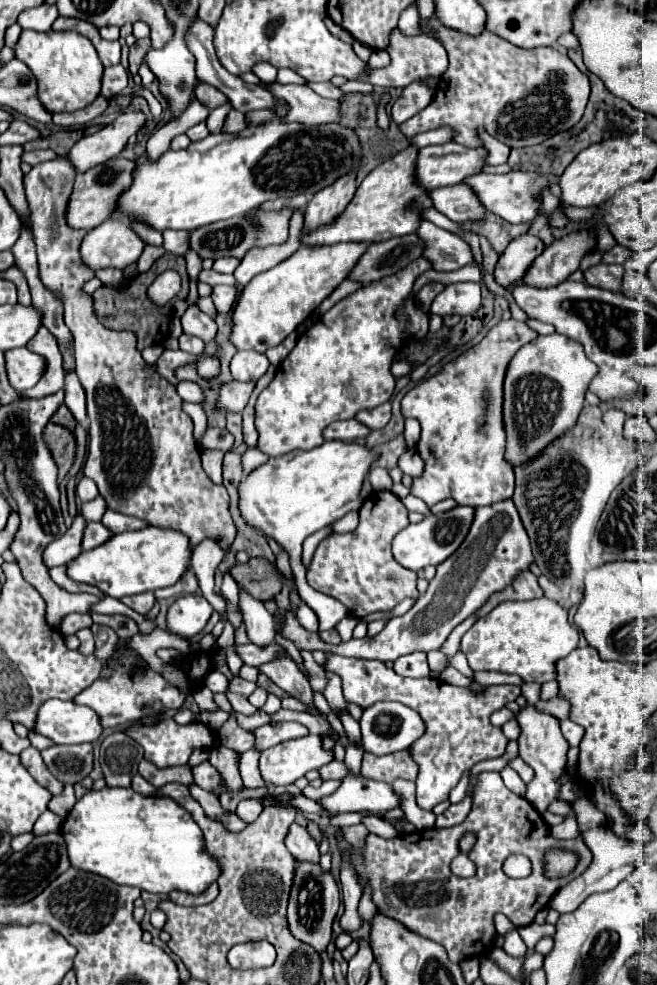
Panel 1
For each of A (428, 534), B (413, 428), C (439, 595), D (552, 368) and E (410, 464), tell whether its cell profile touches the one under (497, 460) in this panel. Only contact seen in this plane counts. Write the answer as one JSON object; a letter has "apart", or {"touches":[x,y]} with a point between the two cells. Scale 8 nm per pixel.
{"A":{"touches":[466,505]},"B":{"touches":[419,426]},"C":{"touches":[493,503]},"D":{"touches":[502,404]},"E":{"touches":[423,464]}}

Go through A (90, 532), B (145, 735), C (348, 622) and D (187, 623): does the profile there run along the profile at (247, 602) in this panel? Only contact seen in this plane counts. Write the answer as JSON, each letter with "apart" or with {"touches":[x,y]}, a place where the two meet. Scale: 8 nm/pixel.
{"A":"apart","B":"apart","C":"apart","D":"apart"}

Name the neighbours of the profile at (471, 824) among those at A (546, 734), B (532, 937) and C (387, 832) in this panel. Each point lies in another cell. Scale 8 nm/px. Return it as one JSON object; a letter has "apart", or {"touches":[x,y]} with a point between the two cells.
{"A":{"touches":[531,804]},"B":{"touches":[525,925]},"C":{"touches":[385,838]}}

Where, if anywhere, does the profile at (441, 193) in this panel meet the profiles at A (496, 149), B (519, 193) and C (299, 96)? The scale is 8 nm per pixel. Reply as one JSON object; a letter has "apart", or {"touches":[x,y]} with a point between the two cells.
{"A":"apart","B":{"touches":[476,195]},"C":"apart"}

